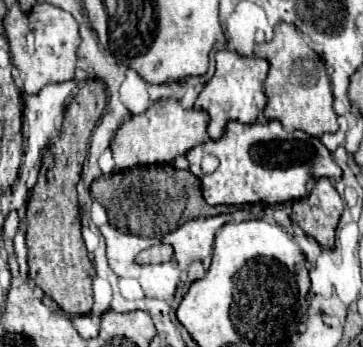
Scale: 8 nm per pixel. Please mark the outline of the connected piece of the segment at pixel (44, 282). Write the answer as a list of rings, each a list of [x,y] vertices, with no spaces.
[[[84,80],[78,84],[78,94],[66,108],[64,122],[56,142],[52,142],[42,158],[38,182],[30,192],[26,206],[26,242],[28,242],[28,268],[30,278],[54,298],[68,314],[88,314],[92,310],[92,276],[94,266],[88,258],[80,220],[76,184],[80,180],[82,162],[86,156],[92,128],[100,120],[106,106],[106,86],[102,80]]]

